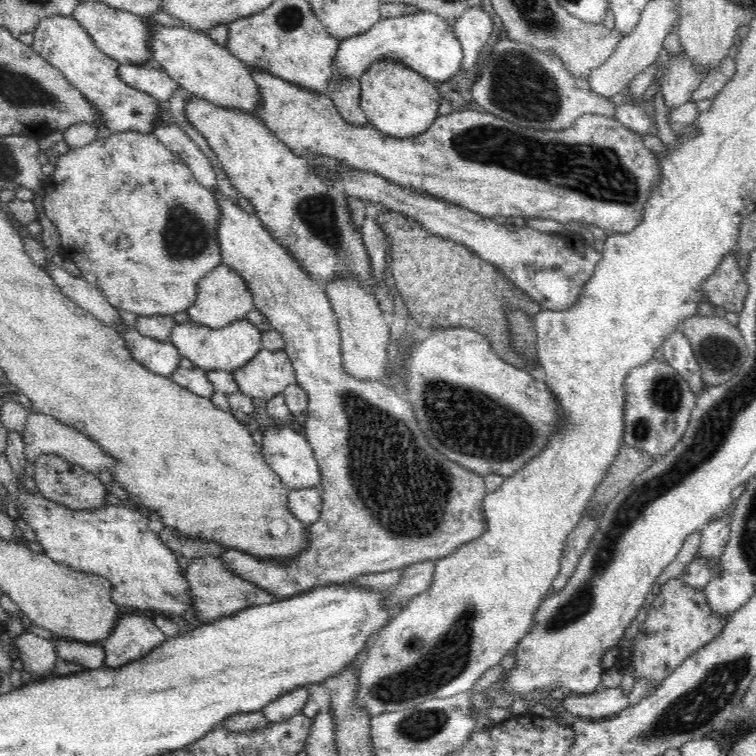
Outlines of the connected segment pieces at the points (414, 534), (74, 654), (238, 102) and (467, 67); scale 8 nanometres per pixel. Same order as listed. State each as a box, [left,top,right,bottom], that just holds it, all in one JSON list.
[[212,190,487,599],[54,639,105,669],[147,19,261,115],[453,6,494,75]]

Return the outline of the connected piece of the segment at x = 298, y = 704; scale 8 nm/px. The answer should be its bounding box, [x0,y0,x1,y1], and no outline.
[262,686,308,723]

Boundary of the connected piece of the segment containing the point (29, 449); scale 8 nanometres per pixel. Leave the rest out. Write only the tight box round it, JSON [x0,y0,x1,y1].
[21,413,116,474]

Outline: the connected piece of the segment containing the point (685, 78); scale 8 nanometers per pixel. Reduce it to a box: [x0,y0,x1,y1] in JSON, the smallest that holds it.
[661,52,707,111]

